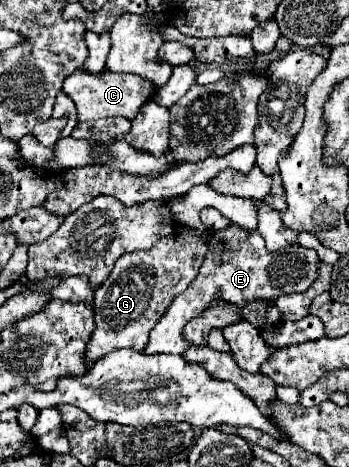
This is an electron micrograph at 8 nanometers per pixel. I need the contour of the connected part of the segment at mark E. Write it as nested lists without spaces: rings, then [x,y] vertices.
[[[230,223],[226,229],[214,231],[214,239],[208,243],[206,259],[200,267],[198,277],[188,285],[188,289],[174,297],[166,313],[158,319],[156,327],[150,331],[150,341],[144,353],[178,353],[182,355],[188,347],[184,341],[184,325],[192,319],[200,309],[204,309],[214,299],[224,299],[236,303],[238,307],[254,305],[256,301],[272,301],[280,295],[304,293],[318,277],[320,259],[314,249],[306,249],[300,245],[284,247],[280,251],[268,251],[264,247],[264,239],[258,231],[250,231]]]

